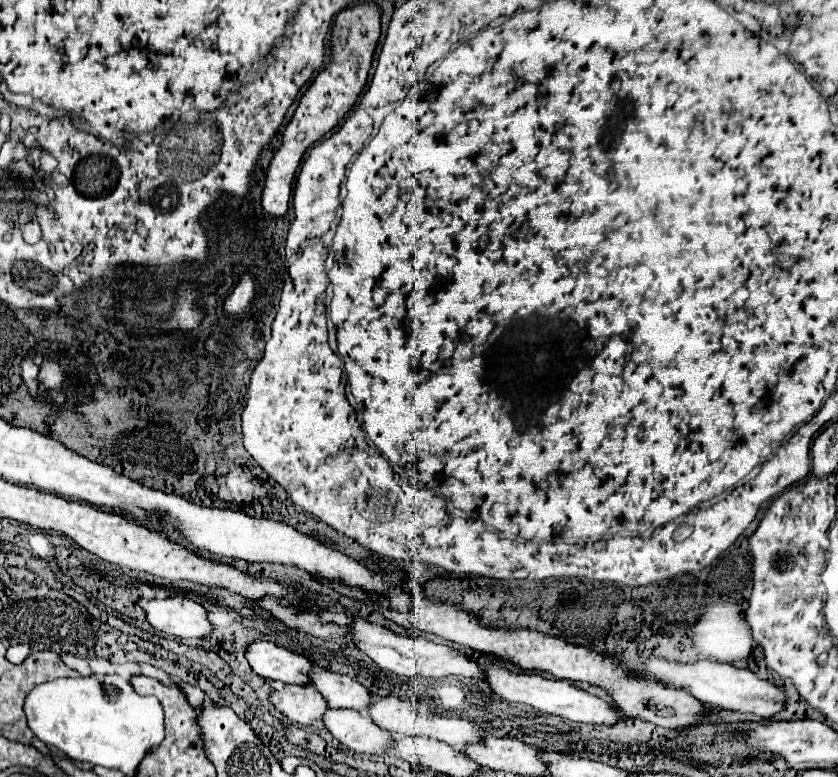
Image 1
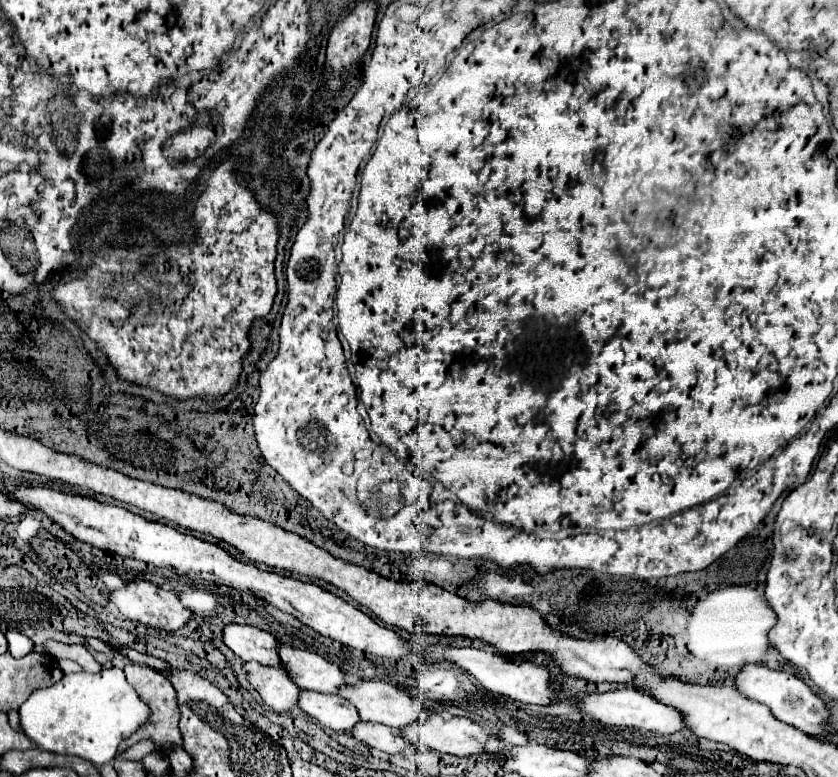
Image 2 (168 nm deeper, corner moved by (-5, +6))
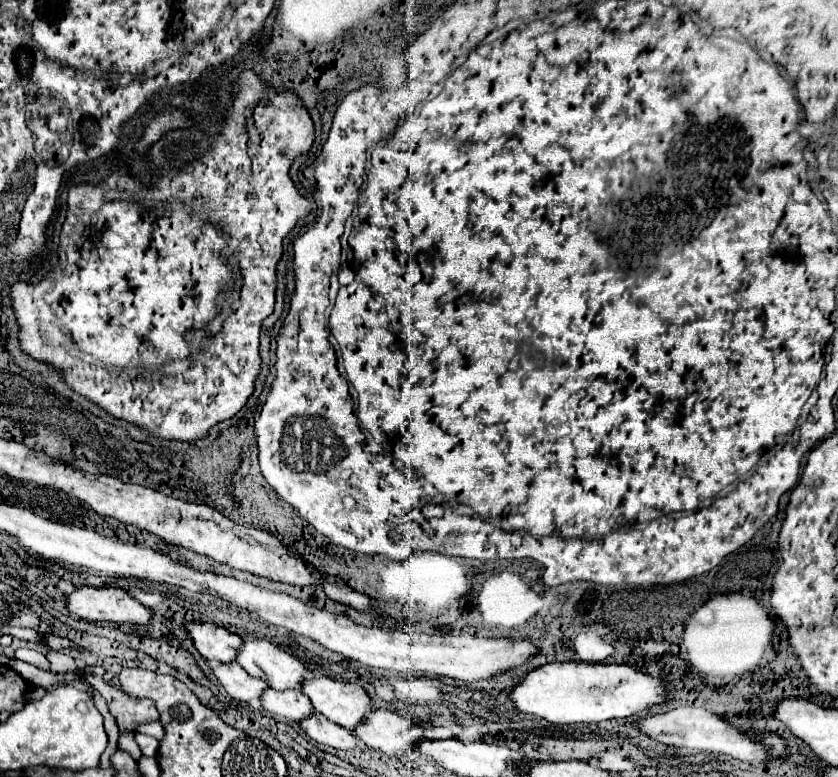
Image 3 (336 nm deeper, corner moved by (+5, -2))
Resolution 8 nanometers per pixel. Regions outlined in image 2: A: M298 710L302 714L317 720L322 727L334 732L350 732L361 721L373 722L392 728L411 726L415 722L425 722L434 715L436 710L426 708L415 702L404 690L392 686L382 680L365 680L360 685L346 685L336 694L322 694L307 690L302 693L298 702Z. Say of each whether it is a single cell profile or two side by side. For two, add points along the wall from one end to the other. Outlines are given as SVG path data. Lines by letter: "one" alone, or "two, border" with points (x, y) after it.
A: two, border (338, 695), (345, 698), (357, 710), (361, 720)

